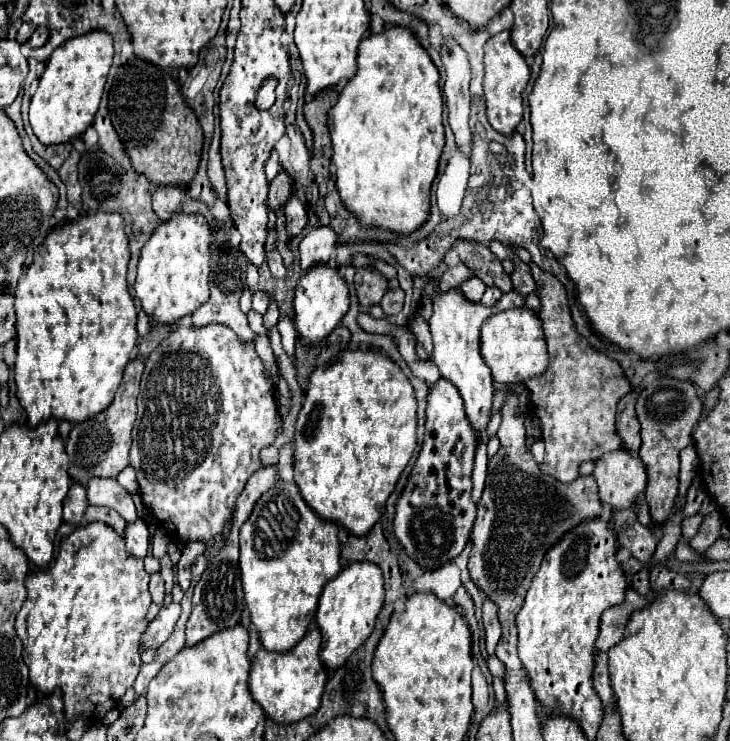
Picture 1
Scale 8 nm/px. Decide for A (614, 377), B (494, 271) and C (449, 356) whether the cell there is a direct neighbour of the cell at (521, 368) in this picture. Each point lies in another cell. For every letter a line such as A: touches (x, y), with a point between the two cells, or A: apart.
A: touches (547, 349)
B: apart
C: touches (480, 340)

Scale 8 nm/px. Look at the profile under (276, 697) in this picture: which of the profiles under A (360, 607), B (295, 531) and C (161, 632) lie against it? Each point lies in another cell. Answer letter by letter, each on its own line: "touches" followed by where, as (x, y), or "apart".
A: touches (320, 648)
B: touches (291, 647)
C: apart

